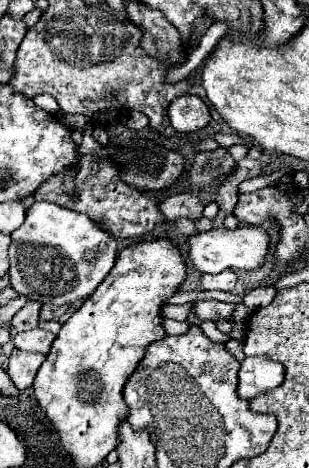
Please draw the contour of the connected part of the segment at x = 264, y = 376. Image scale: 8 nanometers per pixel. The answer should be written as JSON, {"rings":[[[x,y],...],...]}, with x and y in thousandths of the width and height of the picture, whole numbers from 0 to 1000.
{"rings":[[[796,763],[770,797],[770,844],[809,857],[822,844],[887,831],[919,814],[913,776],[867,763]]]}

